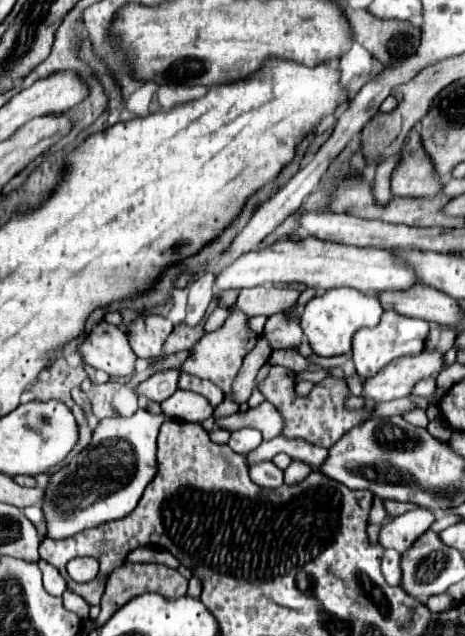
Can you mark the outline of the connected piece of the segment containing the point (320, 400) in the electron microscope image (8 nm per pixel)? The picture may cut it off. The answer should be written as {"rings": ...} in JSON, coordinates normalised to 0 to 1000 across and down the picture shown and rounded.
{"rings":[[[583,577],[578,593],[557,605],[557,615],[570,621],[570,627],[578,634],[587,634],[596,640],[596,646],[613,659],[609,684],[647,687],[647,690],[660,690],[669,697],[682,697],[682,700],[695,700],[695,703],[712,703],[755,671],[763,671],[763,668],[781,665],[785,659],[794,659],[794,643],[776,643],[776,646],[755,646],[751,649],[738,640],[742,618],[751,618],[746,602],[738,596],[703,593],[690,602],[682,602],[660,624],[639,624],[634,621],[630,599],[634,599],[634,586],[626,580],[617,580],[617,577]]]}

